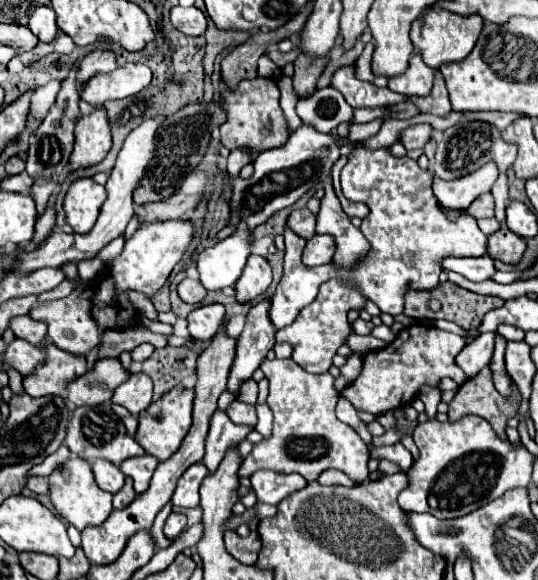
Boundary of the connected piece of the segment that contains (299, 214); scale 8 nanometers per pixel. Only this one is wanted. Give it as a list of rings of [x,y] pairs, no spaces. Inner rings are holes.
[[[306,208],[304,210],[294,210],[288,216],[288,222],[286,222],[286,228],[290,228],[292,232],[296,232],[300,238],[306,238],[306,240],[316,234],[314,226],[316,226],[316,216]]]

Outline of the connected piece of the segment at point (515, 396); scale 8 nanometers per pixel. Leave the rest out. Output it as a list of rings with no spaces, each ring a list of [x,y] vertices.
[[[490,364],[486,368],[482,368],[482,372],[478,372],[478,376],[472,376],[468,378],[456,392],[454,400],[448,404],[450,410],[448,410],[448,418],[450,422],[458,422],[458,418],[464,418],[466,414],[476,414],[480,418],[486,418],[494,432],[500,436],[500,440],[508,440],[506,438],[506,426],[508,426],[508,420],[514,418],[518,412],[520,412],[520,404],[522,404],[522,398],[520,398],[520,392],[518,392],[518,386],[512,382],[512,394],[510,396],[502,396],[496,388],[494,388],[494,382],[492,382],[492,372],[490,372]]]

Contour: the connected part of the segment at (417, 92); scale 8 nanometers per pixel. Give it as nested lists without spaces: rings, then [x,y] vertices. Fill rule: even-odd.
[[[412,54],[410,66],[402,76],[388,78],[388,88],[406,96],[428,96],[434,84],[434,70],[422,64],[422,56]]]

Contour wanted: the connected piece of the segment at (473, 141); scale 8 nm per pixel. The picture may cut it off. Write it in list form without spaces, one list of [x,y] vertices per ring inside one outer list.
[[[482,120],[460,122],[442,132],[438,150],[436,150],[436,158],[434,158],[434,174],[442,180],[454,180],[454,178],[466,176],[466,174],[478,170],[482,164],[494,160],[500,168],[500,176],[492,188],[492,196],[496,198],[496,218],[504,224],[504,208],[508,204],[506,170],[514,164],[516,152],[518,152],[518,148],[514,148],[514,144],[506,144],[506,140],[502,140],[502,132],[498,132],[498,128],[494,128],[492,124],[486,124]]]

